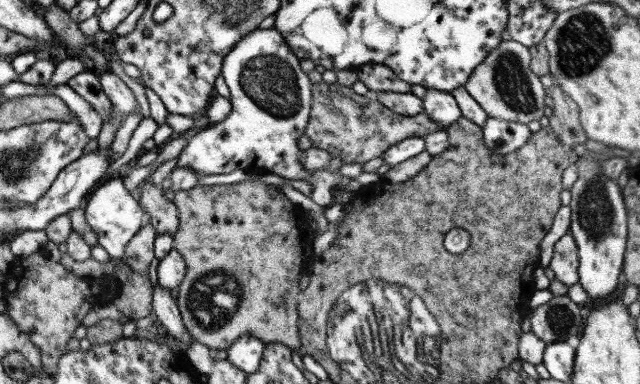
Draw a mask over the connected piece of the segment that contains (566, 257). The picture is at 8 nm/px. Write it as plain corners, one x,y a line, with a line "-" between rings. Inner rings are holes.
568,231
555,243
553,256
548,265
555,274
555,279
568,287
579,283
578,267
580,261
577,247
575,238

